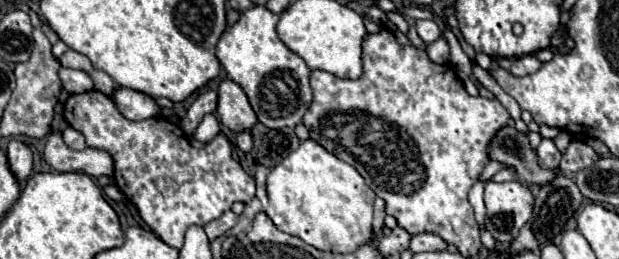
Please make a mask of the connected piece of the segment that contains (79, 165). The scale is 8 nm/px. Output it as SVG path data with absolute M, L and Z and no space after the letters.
M50 133L44 149L44 161L56 171L82 171L90 177L112 175L114 169L114 161L106 151L90 147L84 151L72 151L64 145L60 133Z

